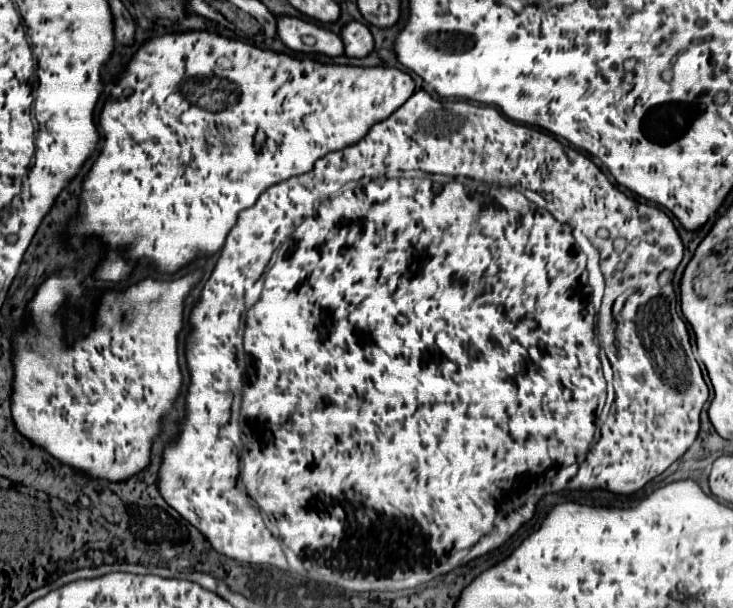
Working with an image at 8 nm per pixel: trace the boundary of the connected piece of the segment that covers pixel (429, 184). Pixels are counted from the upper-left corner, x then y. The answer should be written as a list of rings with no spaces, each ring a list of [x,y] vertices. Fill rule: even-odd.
[[[417,90],[417,92],[415,92],[415,94],[413,94],[413,96],[411,96],[411,98],[409,98],[409,100],[407,100],[407,102],[405,102],[405,104],[403,104],[403,106],[401,106],[401,108],[397,108],[397,110],[395,110],[395,112],[393,112],[393,114],[391,114],[391,116],[389,116],[389,118],[385,118],[385,120],[381,120],[381,122],[377,122],[377,124],[375,124],[375,126],[373,126],[373,128],[371,128],[371,130],[369,130],[369,134],[367,134],[367,136],[365,136],[365,138],[363,138],[363,140],[361,140],[361,142],[357,142],[357,144],[353,144],[353,146],[347,146],[347,148],[341,148],[341,150],[337,150],[337,152],[329,152],[329,154],[327,154],[327,156],[323,156],[323,158],[319,158],[319,160],[317,160],[317,162],[315,162],[315,168],[313,168],[313,170],[311,170],[311,172],[307,172],[307,174],[303,174],[303,176],[293,176],[293,178],[289,178],[289,180],[285,180],[285,182],[279,182],[279,184],[275,184],[275,186],[271,186],[271,188],[269,188],[269,190],[265,190],[265,192],[263,192],[263,194],[261,194],[261,198],[259,198],[259,200],[257,200],[257,204],[255,204],[255,206],[251,206],[251,208],[247,208],[247,210],[243,210],[243,212],[241,212],[241,214],[239,214],[239,220],[237,220],[237,224],[235,224],[235,228],[233,228],[233,230],[231,230],[231,234],[229,234],[229,236],[227,236],[227,242],[225,242],[225,246],[223,246],[223,252],[221,252],[221,256],[219,256],[219,260],[217,260],[217,264],[215,264],[215,268],[213,268],[213,272],[211,272],[211,274],[209,274],[209,278],[207,278],[207,280],[205,280],[205,284],[203,284],[203,288],[201,288],[201,294],[199,294],[199,300],[197,300],[197,304],[195,304],[195,306],[193,306],[193,308],[191,308],[191,314],[189,314],[189,324],[191,324],[191,332],[189,332],[189,334],[187,334],[187,346],[185,346],[185,356],[187,356],[187,368],[189,368],[189,374],[191,374],[191,384],[189,384],[189,392],[187,392],[187,394],[185,394],[185,418],[183,418],[183,420],[181,420],[181,422],[179,422],[179,432],[177,432],[177,434],[175,434],[175,436],[173,436],[173,438],[171,438],[171,440],[169,440],[169,442],[167,442],[167,444],[165,444],[165,448],[163,448],[163,454],[161,454],[161,464],[159,464],[159,472],[157,472],[157,488],[159,488],[159,490],[161,490],[161,498],[163,498],[163,500],[165,500],[165,502],[167,502],[167,504],[169,504],[169,506],[171,506],[171,508],[173,508],[173,510],[177,510],[177,512],[179,512],[179,514],[181,514],[181,518],[185,518],[185,522],[189,522],[189,524],[191,524],[191,526],[193,526],[193,528],[197,528],[197,530],[201,530],[201,534],[205,534],[205,538],[207,538],[207,542],[209,542],[209,544],[211,544],[211,546],[213,546],[213,550],[215,550],[215,552],[219,552],[219,554],[223,554],[223,556],[227,556],[227,558],[233,558],[233,560],[239,560],[239,562],[247,562],[247,564],[269,564],[269,566],[275,566],[275,568],[278,568],[278,558],[281,558],[281,562],[287,562],[287,560],[285,560],[285,554],[281,554],[281,542],[283,542],[283,544],[285,544],[285,546],[287,546],[287,548],[289,548],[289,550],[291,550],[291,552],[295,552],[295,554],[297,554],[297,556],[299,556],[299,560],[301,560],[301,562],[303,562],[303,566],[305,566],[305,570],[307,570],[307,574],[309,574],[309,578],[311,578],[311,580],[317,580],[317,582],[325,582],[325,584],[331,584],[331,586],[339,586],[339,588],[345,588],[345,590],[353,590],[353,592],[371,592],[371,590],[405,590],[405,588],[415,588],[415,586],[419,586],[419,584],[425,584],[425,582],[429,582],[429,580],[433,580],[433,578],[435,578],[435,576],[441,576],[441,574],[447,574],[447,572],[451,572],[451,570],[455,570],[455,568],[457,568],[457,566],[455,566],[455,554],[457,554],[457,552],[461,552],[461,550],[465,550],[465,564],[467,564],[467,562],[469,562],[469,560],[473,560],[473,558],[479,558],[479,556],[483,556],[483,554],[489,554],[489,552],[491,552],[491,550],[497,550],[497,548],[499,548],[499,546],[503,546],[503,544],[505,544],[505,542],[507,542],[507,540],[509,540],[509,538],[511,538],[511,536],[513,536],[513,534],[515,534],[515,532],[517,532],[517,530],[519,530],[519,528],[521,528],[521,526],[523,526],[523,524],[525,524],[525,522],[529,522],[529,520],[531,520],[531,516],[533,516],[533,512],[535,512],[535,509],[536,509],[536,504],[537,504],[537,502],[539,502],[539,498],[541,498],[541,496],[543,496],[543,494],[547,494],[547,492],[559,492],[559,490],[561,490],[561,488],[565,488],[565,484],[559,484],[559,482],[561,482],[561,478],[559,478],[559,476],[553,476],[553,482],[551,482],[551,484],[549,484],[549,482],[547,482],[547,484],[545,484],[545,478],[547,478],[547,476],[549,476],[549,472],[557,472],[557,470],[561,470],[561,468],[563,468],[563,466],[569,466],[569,464],[575,464],[575,458],[577,458],[577,456],[579,456],[579,454],[587,454],[587,448],[589,448],[589,444],[591,444],[591,440],[593,440],[593,434],[595,434],[595,422],[597,422],[597,418],[599,418],[599,410],[601,410],[601,408],[603,408],[603,400],[605,400],[605,378],[603,378],[603,368],[601,368],[601,358],[599,358],[599,352],[601,352],[601,348],[603,348],[603,350],[605,350],[605,352],[607,352],[607,358],[609,358],[609,362],[610,362],[610,363],[611,363],[611,366],[612,366],[612,368],[613,368],[613,371],[614,371],[614,373],[615,373],[615,381],[613,381],[613,385],[614,385],[614,389],[615,389],[615,402],[613,402],[613,406],[611,406],[611,410],[609,410],[609,418],[607,418],[607,420],[605,420],[605,422],[603,422],[603,424],[601,424],[601,426],[603,426],[603,428],[601,428],[601,434],[599,434],[599,440],[597,440],[597,442],[595,442],[595,446],[593,446],[593,448],[591,448],[591,450],[589,450],[589,454],[587,454],[587,458],[583,458],[583,460],[581,460],[581,464],[579,464],[579,466],[577,466],[577,472],[575,472],[575,487],[574,487],[574,486],[573,486],[573,485],[572,485],[572,484],[570,484],[570,486],[571,486],[571,487],[572,487],[572,490],[574,490],[574,489],[575,489],[575,490],[577,490],[577,488],[581,488],[581,490],[595,490],[595,488],[601,488],[601,490],[607,490],[607,492],[613,492],[613,494],[633,494],[633,492],[637,492],[637,490],[639,490],[639,488],[643,488],[643,486],[645,486],[645,484],[647,484],[647,482],[649,482],[649,480],[653,480],[653,478],[655,478],[655,476],[659,476],[659,474],[661,474],[661,472],[665,472],[665,470],[667,470],[667,468],[669,468],[669,466],[671,466],[671,464],[673,464],[673,462],[675,462],[675,460],[679,460],[679,458],[681,458],[681,456],[683,456],[683,454],[685,454],[685,452],[687,452],[687,450],[689,450],[689,446],[691,446],[691,444],[693,444],[693,442],[695,442],[695,438],[697,438],[697,432],[699,432],[699,412],[701,412],[701,408],[703,408],[703,402],[705,402],[705,400],[707,400],[707,398],[709,398],[709,390],[707,390],[707,384],[705,384],[705,382],[703,382],[703,376],[701,376],[701,368],[699,368],[699,364],[697,364],[697,360],[695,360],[695,356],[693,356],[693,352],[691,352],[691,344],[689,344],[689,334],[687,334],[687,326],[685,326],[685,322],[683,322],[683,318],[679,318],[679,302],[677,302],[677,296],[675,296],[675,286],[661,286],[661,284],[659,284],[659,280],[657,280],[657,278],[659,278],[659,274],[661,274],[661,272],[663,272],[663,270],[669,270],[669,272],[673,272],[673,270],[675,270],[675,268],[677,268],[677,266],[679,266],[679,262],[681,262],[681,258],[683,258],[683,244],[681,244],[681,238],[679,238],[679,234],[677,234],[677,230],[675,230],[675,226],[673,226],[673,222],[671,222],[671,220],[669,220],[669,216],[667,216],[667,214],[665,214],[665,212],[663,212],[663,210],[661,210],[661,208],[657,208],[657,206],[651,206],[651,204],[641,204],[641,202],[637,202],[637,200],[631,200],[631,198],[629,198],[629,196],[625,196],[625,194],[623,194],[623,192],[621,192],[621,190],[617,190],[617,188],[615,188],[615,186],[613,186],[613,184],[611,184],[611,182],[609,182],[609,180],[607,180],[607,176],[605,176],[605,174],[603,174],[603,172],[601,172],[601,170],[599,170],[599,166],[595,166],[595,164],[593,164],[593,162],[591,162],[591,160],[589,160],[589,158],[587,158],[587,156],[585,156],[585,154],[581,154],[581,152],[577,152],[577,150],[573,150],[573,148],[569,148],[569,146],[565,146],[565,148],[563,148],[563,144],[561,144],[561,142],[559,142],[559,140],[555,140],[555,138],[551,138],[551,136],[549,136],[549,134],[545,134],[545,132],[539,132],[539,130],[537,130],[537,128],[533,128],[533,126],[525,126],[525,124],[519,124],[519,122],[513,122],[513,120],[509,120],[509,118],[505,118],[505,116],[503,116],[503,114],[501,114],[501,112],[499,112],[499,110],[497,110],[497,108],[493,108],[493,106],[481,106],[481,104],[471,104],[471,102],[459,102],[459,100],[457,100],[457,102],[453,102],[453,100],[443,100],[443,102],[441,102],[441,100],[435,100],[435,98],[431,98],[431,96],[429,96],[429,94],[427,94],[427,92],[425,92],[425,90]],[[395,168],[399,168],[399,170],[401,170],[401,172],[403,172],[403,171],[411,171],[411,170],[423,170],[423,172],[426,172],[426,173],[429,173],[429,174],[445,174],[445,176],[453,176],[453,178],[455,178],[455,176],[465,176],[465,178],[471,178],[471,180],[477,180],[477,186],[465,186],[465,184],[461,184],[461,182],[455,182],[455,180],[449,180],[449,182],[445,182],[445,184],[439,184],[439,182],[433,182],[433,180],[429,180],[429,178],[405,178],[405,176],[393,176],[393,174],[395,174]],[[523,190],[533,190],[533,192],[537,192],[537,194],[541,194],[541,200],[543,200],[543,205],[544,205],[544,206],[545,206],[545,208],[541,208],[541,206],[537,206],[537,204],[535,204],[535,202],[531,202],[531,200],[527,200],[527,198],[525,198],[525,194],[523,194]],[[599,228],[605,228],[605,230],[607,230],[607,232],[609,232],[609,236],[607,236],[607,238],[599,238],[599,236],[597,236],[597,230],[599,230]],[[279,230],[281,230],[281,242],[283,242],[283,240],[285,240],[285,238],[289,238],[289,234],[291,234],[291,238],[289,238],[289,240],[291,240],[291,242],[289,242],[289,246],[285,246],[285,248],[283,248],[283,250],[279,250],[279,254],[277,254],[277,260],[275,260],[275,262],[273,262],[273,266],[271,266],[271,268],[269,268],[269,270],[265,270],[265,268],[267,268],[267,262],[269,262],[269,256],[271,256],[271,254],[273,254],[273,252],[275,252],[275,250],[277,250],[277,246],[279,246]],[[619,236],[623,236],[623,238],[625,238],[625,240],[627,240],[627,242],[631,242],[631,240],[639,240],[639,242],[637,242],[637,246],[635,246],[635,252],[633,252],[633,254],[627,254],[627,252],[621,252],[621,254],[619,254],[619,252],[615,252],[615,250],[613,250],[613,240],[615,240],[615,238],[619,238]],[[261,274],[263,274],[263,287],[254,287],[254,285],[255,285],[255,283],[256,283],[256,282],[257,282],[257,280],[259,280],[259,279],[260,279],[260,278],[261,278]],[[627,290],[633,290],[633,292],[631,292],[631,294],[629,294],[629,296],[627,296],[627,300],[625,300],[625,304],[623,304],[623,310],[621,310],[621,312],[619,312],[619,314],[613,314],[613,304],[615,304],[615,300],[617,300],[617,298],[619,298],[619,296],[621,296],[621,294],[623,294],[623,292],[627,292]],[[246,305],[249,305],[249,307],[251,307],[251,308],[249,308],[249,310],[247,310],[247,312],[245,312],[245,332],[243,332],[243,341],[242,341],[242,334],[240,334],[240,333],[241,333],[241,327],[240,327],[240,326],[241,326],[241,314],[243,314],[243,308],[246,308]],[[240,390],[241,390],[241,412],[243,412],[243,416],[245,416],[245,418],[247,418],[247,430],[249,430],[249,434],[247,434],[247,436],[243,436],[243,444],[245,444],[245,448],[247,448],[247,454],[245,454],[245,456],[238,456],[238,457],[239,457],[239,462],[240,462],[240,466],[241,466],[241,476],[239,476],[239,462],[237,462],[237,458],[235,458],[235,446],[233,446],[233,444],[231,444],[231,442],[229,442],[229,440],[227,440],[227,438],[223,438],[223,436],[221,436],[221,424],[227,424],[227,420],[229,420],[229,419],[230,419],[230,413],[231,413],[231,404],[232,404],[232,402],[233,402],[233,398],[234,398],[234,392],[235,392],[235,391],[240,391]]]

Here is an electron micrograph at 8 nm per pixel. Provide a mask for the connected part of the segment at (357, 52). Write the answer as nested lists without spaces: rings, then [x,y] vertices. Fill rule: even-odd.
[[[345,22],[341,26],[341,40],[345,44],[345,54],[353,58],[367,56],[373,50],[373,36],[369,28],[361,22]]]

